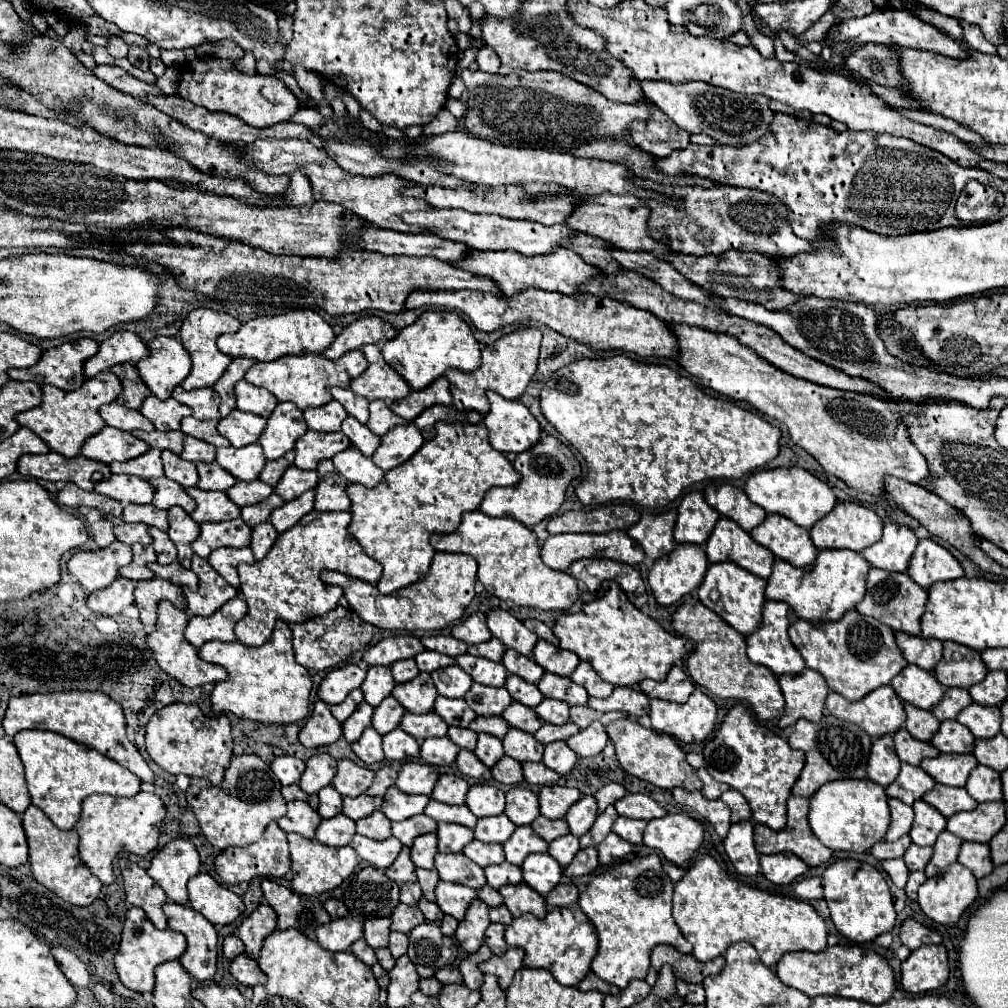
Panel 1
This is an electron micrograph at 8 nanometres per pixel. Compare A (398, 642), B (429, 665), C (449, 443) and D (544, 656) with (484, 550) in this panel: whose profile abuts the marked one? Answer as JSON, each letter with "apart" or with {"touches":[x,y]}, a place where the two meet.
{"A":"apart","B":"apart","C":{"touches":[448,532]},"D":"apart"}

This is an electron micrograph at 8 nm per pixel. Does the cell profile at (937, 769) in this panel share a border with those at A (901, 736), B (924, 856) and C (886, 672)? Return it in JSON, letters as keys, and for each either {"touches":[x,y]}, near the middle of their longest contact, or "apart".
{"A":{"touches":[929,757]},"B":"apart","C":"apart"}

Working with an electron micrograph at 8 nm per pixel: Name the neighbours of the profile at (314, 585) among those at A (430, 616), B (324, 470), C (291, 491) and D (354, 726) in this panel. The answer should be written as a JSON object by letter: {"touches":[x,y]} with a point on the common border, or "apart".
{"A":{"touches":[343,574]},"B":{"touches":[330,511]},"C":"apart","D":"apart"}

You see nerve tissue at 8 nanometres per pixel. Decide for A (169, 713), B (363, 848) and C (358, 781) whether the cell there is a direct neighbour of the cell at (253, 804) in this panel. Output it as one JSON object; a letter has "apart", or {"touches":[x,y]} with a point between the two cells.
{"A":{"touches":[210,780]},"B":"apart","C":"apart"}

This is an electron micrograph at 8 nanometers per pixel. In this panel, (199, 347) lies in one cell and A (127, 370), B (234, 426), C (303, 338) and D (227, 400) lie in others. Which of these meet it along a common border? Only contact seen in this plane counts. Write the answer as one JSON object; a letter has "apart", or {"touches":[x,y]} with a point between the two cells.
{"A":"apart","B":"apart","C":{"touches":[219,336]},"D":{"touches":[217,380]}}

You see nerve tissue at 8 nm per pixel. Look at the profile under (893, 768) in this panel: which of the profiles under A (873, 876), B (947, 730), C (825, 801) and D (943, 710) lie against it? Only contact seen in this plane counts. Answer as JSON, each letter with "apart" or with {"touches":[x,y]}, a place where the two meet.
{"A":"apart","B":"apart","C":{"touches":[876,782]},"D":"apart"}

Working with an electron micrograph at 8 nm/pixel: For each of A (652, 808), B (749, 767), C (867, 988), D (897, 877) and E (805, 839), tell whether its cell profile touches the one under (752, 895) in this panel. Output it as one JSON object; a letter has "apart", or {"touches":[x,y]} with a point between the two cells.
{"A":"apart","B":"apart","C":{"touches":[798,950]},"D":"apart","E":"apart"}

